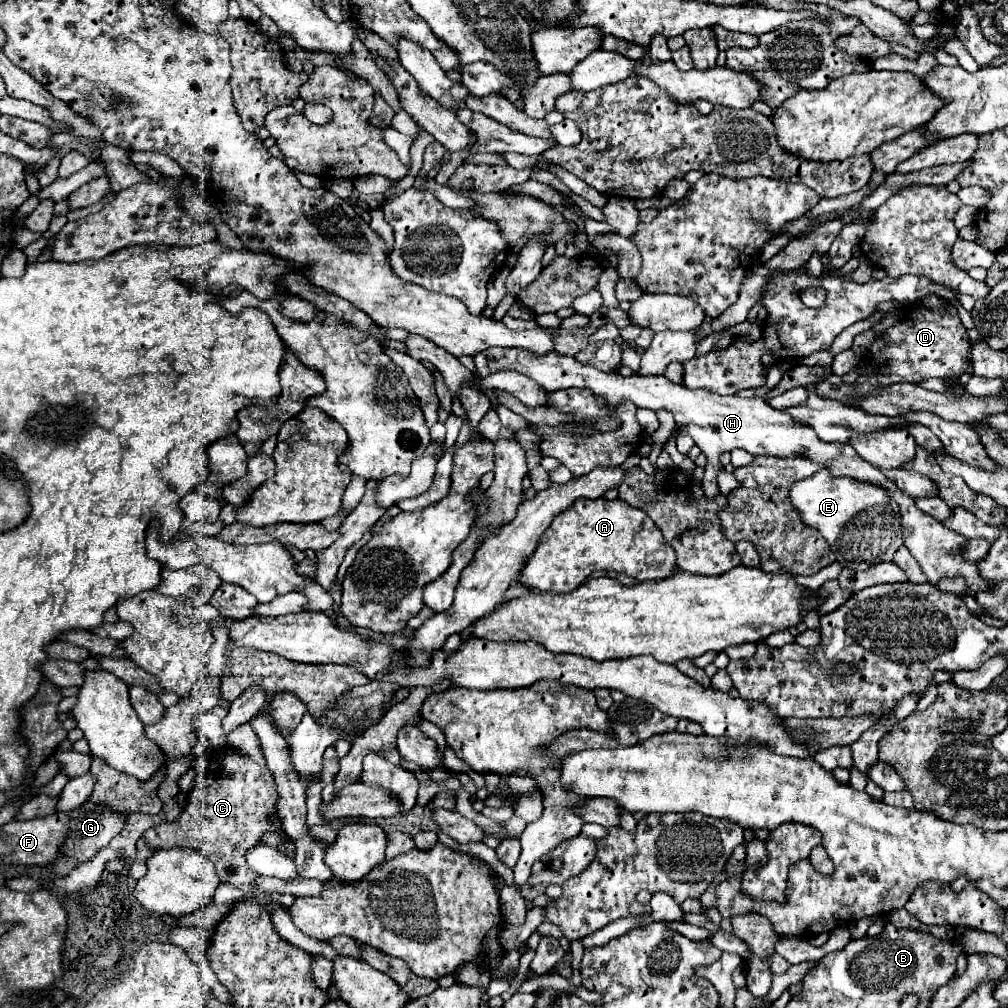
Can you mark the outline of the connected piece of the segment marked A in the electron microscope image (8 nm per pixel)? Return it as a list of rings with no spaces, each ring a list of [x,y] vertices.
[[[577,500],[569,510],[559,514],[547,532],[539,538],[535,552],[529,556],[525,568],[521,570],[519,582],[533,592],[571,592],[579,588],[591,574],[595,572],[625,572],[627,576],[643,582],[643,580],[663,580],[673,574],[677,568],[675,550],[663,540],[663,534],[655,526],[655,522],[639,508],[629,506],[623,500]]]

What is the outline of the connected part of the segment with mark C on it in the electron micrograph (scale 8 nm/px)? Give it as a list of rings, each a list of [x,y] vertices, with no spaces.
[[[221,748],[209,764],[209,772],[197,780],[187,796],[187,806],[175,822],[163,822],[143,834],[149,846],[161,848],[197,848],[207,856],[217,870],[221,882],[257,894],[251,882],[257,874],[245,864],[245,852],[259,844],[263,832],[273,830],[271,812],[277,808],[277,790],[269,768],[255,764],[251,756],[235,750]]]

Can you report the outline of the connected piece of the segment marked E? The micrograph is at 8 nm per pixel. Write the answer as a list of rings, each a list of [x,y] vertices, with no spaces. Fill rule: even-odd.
[[[819,470],[817,474],[791,486],[789,498],[793,508],[799,512],[801,522],[819,530],[835,552],[837,562],[845,568],[867,570],[875,564],[891,562],[897,548],[903,546],[899,506],[883,488],[827,474],[827,470]]]

